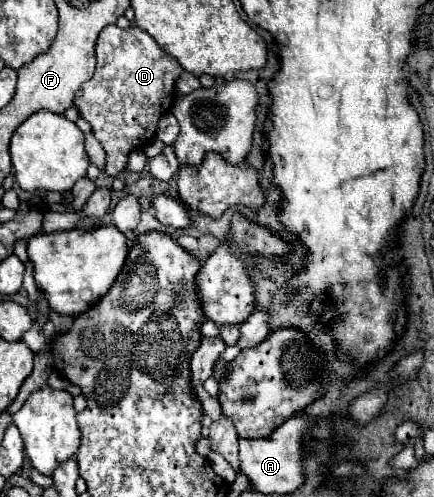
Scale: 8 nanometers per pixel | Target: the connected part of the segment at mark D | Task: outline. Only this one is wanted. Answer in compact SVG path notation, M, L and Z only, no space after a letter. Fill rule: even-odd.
M108 25L96 41L96 73L82 85L74 107L92 125L96 139L106 151L106 173L116 177L124 171L128 155L144 149L154 139L158 121L170 111L174 101L174 83L184 71L176 57L168 55L142 29Z

